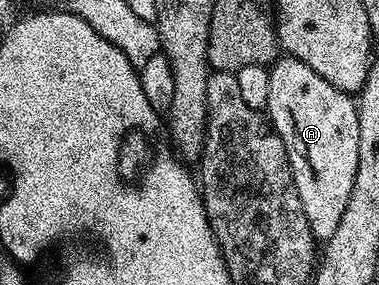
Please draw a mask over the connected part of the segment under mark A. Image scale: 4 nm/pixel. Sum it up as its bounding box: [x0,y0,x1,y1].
[266,56,358,242]

